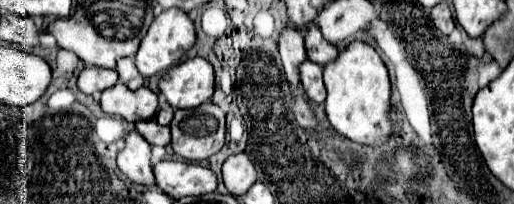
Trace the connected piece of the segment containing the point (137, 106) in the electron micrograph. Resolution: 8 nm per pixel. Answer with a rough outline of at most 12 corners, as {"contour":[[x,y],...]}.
{"contour":[[117,83],[101,93],[101,109],[125,121],[153,119],[157,95]]}

